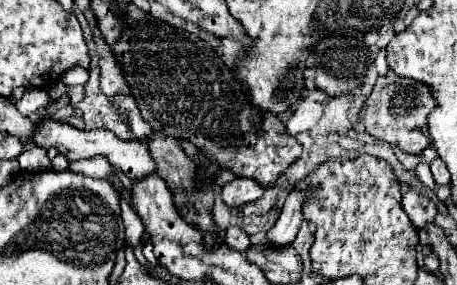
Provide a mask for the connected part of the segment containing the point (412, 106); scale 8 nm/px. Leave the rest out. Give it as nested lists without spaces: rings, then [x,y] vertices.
[[[388,72],[388,76],[378,78],[372,94],[366,98],[362,110],[358,112],[358,122],[364,126],[364,132],[368,136],[398,146],[408,154],[420,154],[424,148],[430,146],[426,114],[430,114],[432,108],[434,100],[430,100],[430,90],[426,90],[426,86],[410,78],[398,78],[394,72]]]

